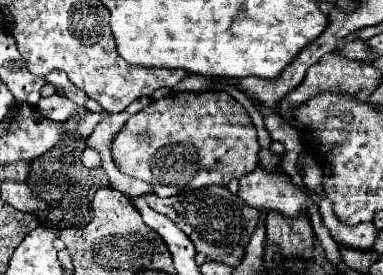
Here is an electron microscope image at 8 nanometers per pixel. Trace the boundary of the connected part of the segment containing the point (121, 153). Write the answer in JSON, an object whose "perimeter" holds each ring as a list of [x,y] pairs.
{"perimeter":[[[226,91],[170,93],[158,101],[152,101],[140,113],[130,117],[112,143],[112,155],[118,169],[124,175],[150,183],[158,197],[172,197],[180,191],[200,189],[206,185],[228,185],[230,179],[240,179],[258,167],[258,149],[256,127],[250,115]]]}

